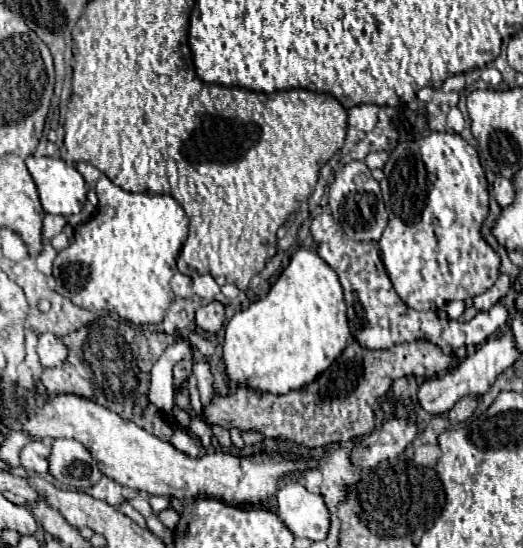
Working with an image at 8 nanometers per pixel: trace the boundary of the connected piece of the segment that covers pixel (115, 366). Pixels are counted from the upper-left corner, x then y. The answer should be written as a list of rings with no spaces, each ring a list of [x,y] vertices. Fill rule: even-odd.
[[[106,315],[106,317],[92,321],[90,331],[88,331],[88,327],[82,327],[80,331],[76,331],[76,335],[62,337],[62,341],[68,347],[68,363],[54,367],[54,369],[46,367],[40,377],[48,395],[72,393],[78,397],[86,397],[90,401],[96,401],[96,403],[108,407],[122,419],[134,421],[142,429],[148,429],[158,439],[170,441],[174,429],[164,419],[164,415],[160,415],[156,405],[148,403],[142,415],[134,415],[136,399],[142,395],[148,395],[150,369],[158,359],[158,353],[152,351],[144,331],[134,329],[128,323],[122,323],[122,321]],[[84,345],[86,345],[86,355],[84,355]]]

